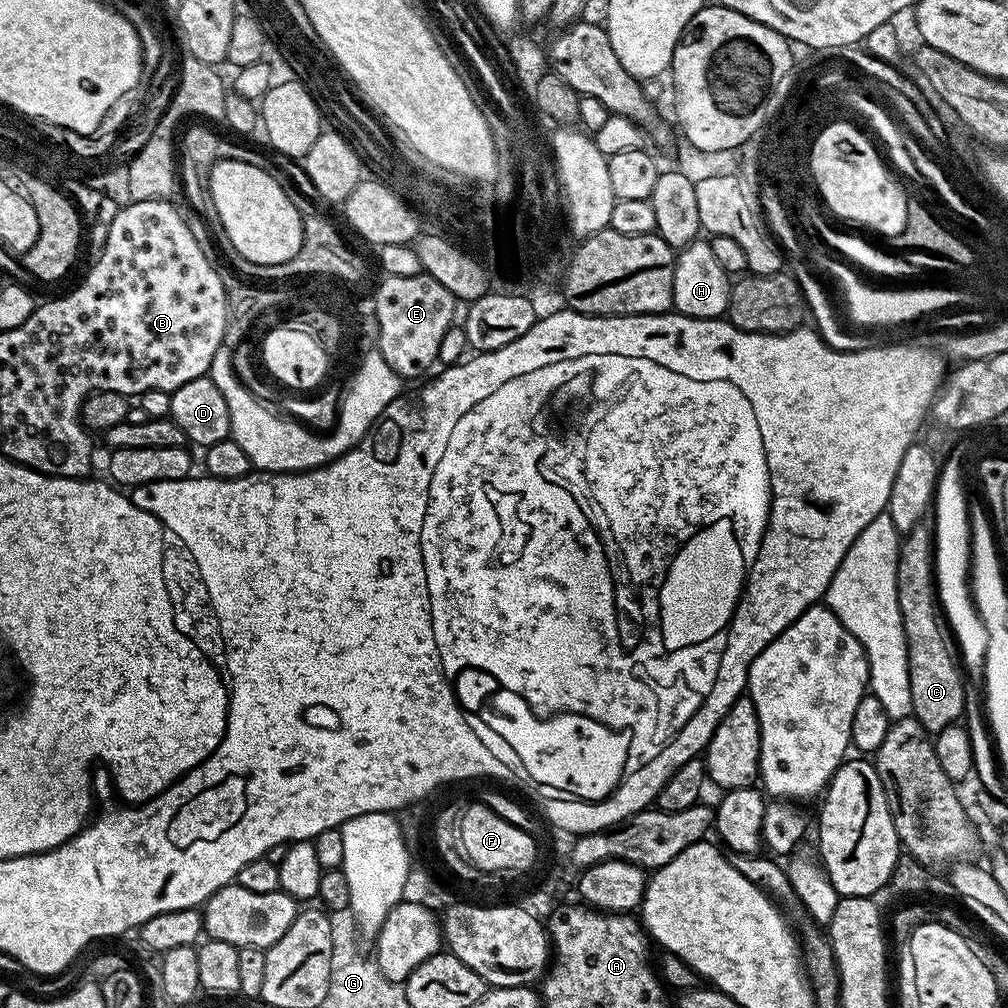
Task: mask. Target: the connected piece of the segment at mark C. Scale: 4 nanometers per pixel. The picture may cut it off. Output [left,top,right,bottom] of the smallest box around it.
[896,522,966,734]

